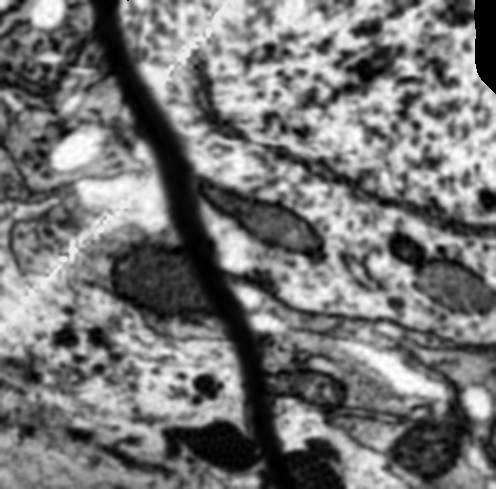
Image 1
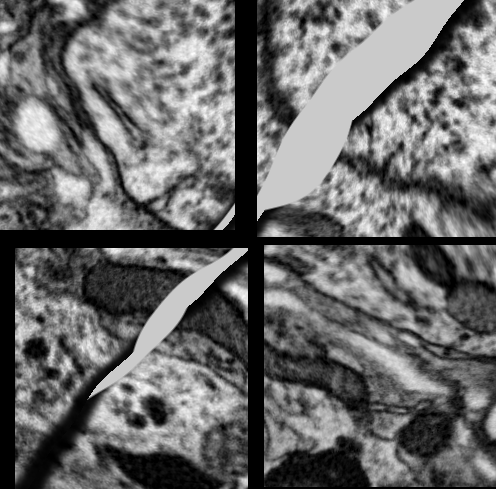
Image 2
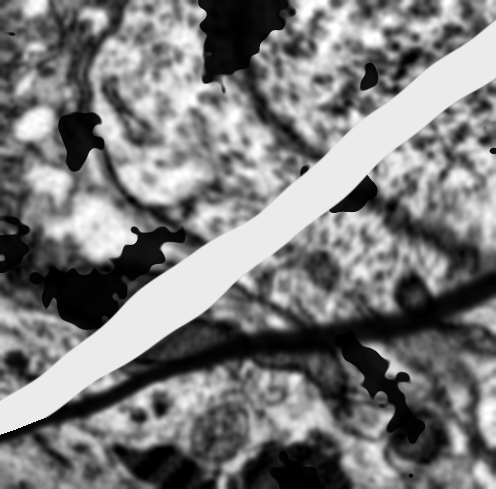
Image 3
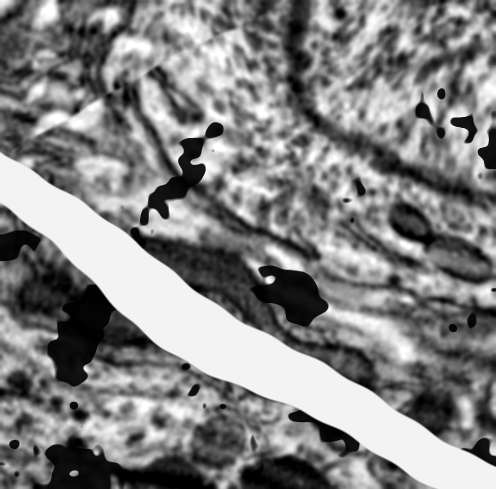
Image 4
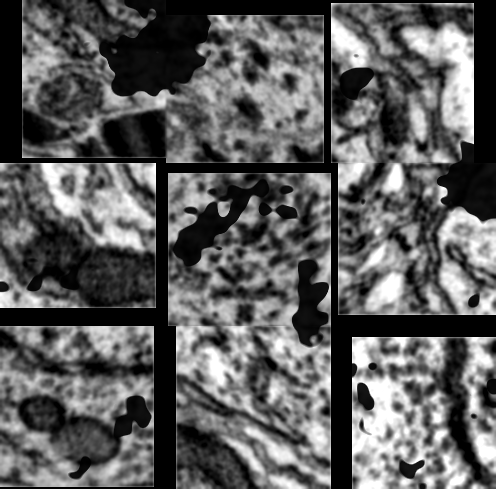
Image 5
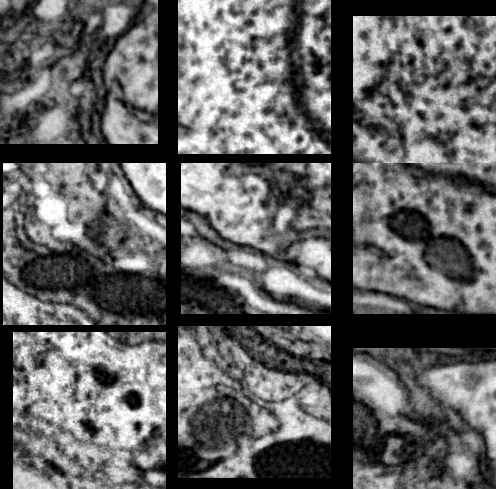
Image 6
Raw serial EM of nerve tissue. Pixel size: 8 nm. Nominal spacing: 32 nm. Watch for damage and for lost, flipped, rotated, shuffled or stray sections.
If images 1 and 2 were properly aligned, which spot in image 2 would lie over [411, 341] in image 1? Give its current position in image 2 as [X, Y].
[429, 352]

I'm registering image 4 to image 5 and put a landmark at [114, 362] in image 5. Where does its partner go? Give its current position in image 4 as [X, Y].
[469, 177]

